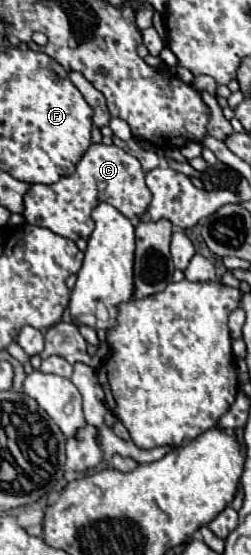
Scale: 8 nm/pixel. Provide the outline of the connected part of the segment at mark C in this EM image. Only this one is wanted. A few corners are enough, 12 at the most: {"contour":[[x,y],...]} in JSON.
{"contour":[[92,145],[74,175],[30,185],[22,215],[78,241],[100,201],[138,221],[150,203],[140,161]]}

